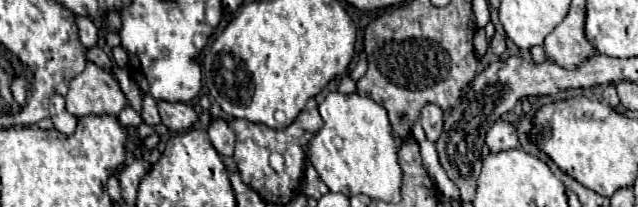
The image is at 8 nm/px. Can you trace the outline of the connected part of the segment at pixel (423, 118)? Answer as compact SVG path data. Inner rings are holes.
M426 104L420 112L420 122L424 126L426 138L436 142L438 136L442 134L442 110L436 104Z

